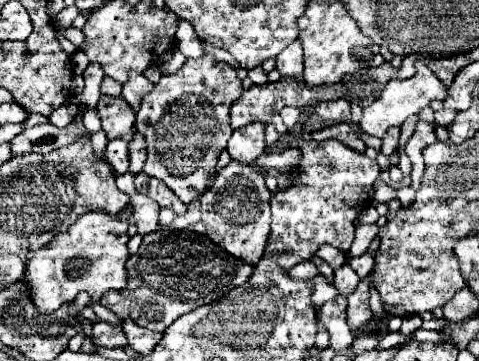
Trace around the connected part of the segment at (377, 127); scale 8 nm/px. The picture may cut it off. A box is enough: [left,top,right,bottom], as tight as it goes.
[359,61,447,137]

